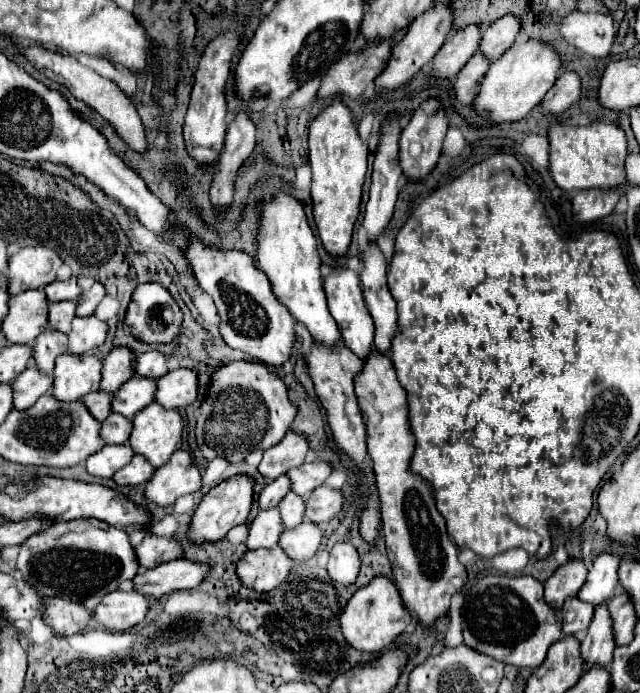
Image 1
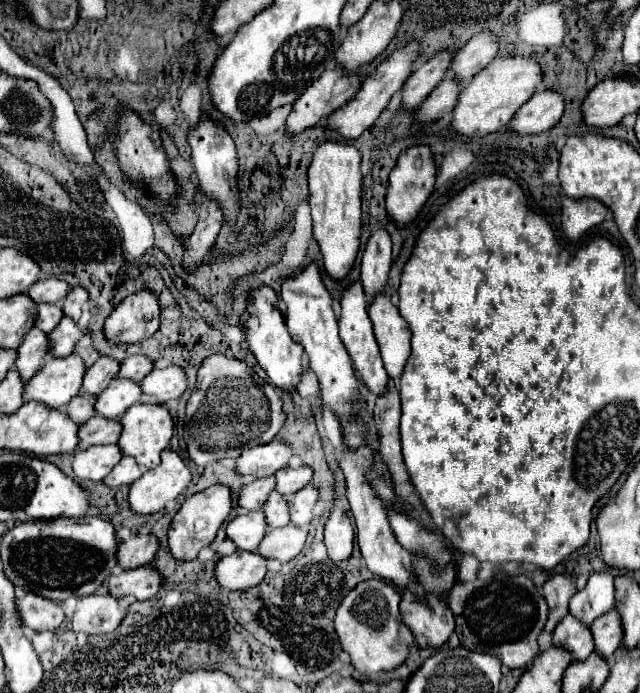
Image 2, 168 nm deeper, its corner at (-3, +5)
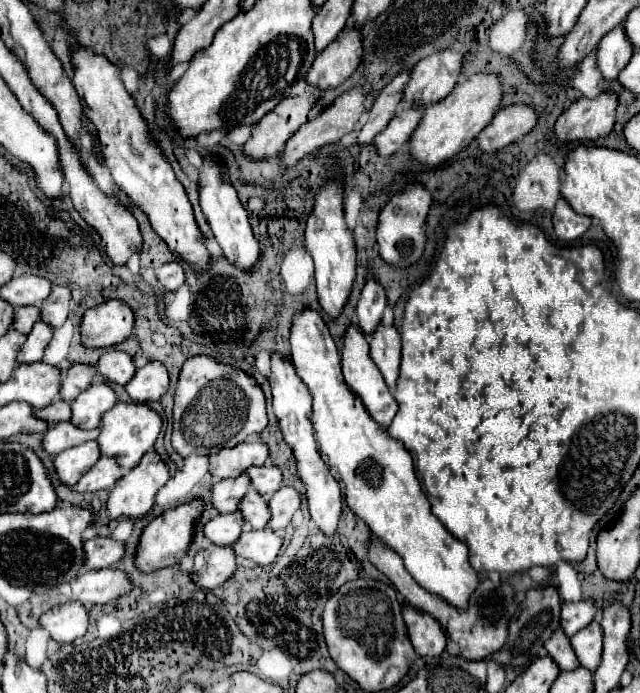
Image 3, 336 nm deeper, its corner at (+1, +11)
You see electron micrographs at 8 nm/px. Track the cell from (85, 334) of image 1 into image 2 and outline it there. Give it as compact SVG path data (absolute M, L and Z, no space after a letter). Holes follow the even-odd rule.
M62 317L62 321L56 325L56 329L52 333L48 333L50 355L54 355L54 357L68 357L74 351L76 341L82 335L84 335L84 331L78 329L78 325L72 319Z

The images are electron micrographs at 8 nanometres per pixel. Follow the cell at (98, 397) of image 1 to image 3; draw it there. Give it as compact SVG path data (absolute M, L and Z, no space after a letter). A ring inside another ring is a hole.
M56 399L52 401L52 405L36 411L36 417L42 417L48 423L58 423L58 421L70 421L72 417L72 409L70 403L64 399Z

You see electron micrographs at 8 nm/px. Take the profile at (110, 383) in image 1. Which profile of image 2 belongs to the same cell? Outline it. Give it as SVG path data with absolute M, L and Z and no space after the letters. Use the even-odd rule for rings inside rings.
M100 357L84 375L82 379L82 393L86 395L100 395L104 387L116 377L116 371L120 369L120 363L110 357Z

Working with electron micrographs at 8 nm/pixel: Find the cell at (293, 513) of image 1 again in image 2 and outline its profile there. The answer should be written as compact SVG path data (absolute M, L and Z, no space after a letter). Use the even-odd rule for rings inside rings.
M272 491L268 495L268 499L266 499L264 507L262 507L262 513L264 513L266 525L270 529L288 525L288 501L282 495L276 495L276 491Z

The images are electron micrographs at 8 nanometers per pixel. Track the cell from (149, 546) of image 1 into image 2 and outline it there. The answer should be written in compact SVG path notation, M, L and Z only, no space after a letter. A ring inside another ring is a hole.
M134 535L118 545L116 559L122 569L136 569L148 565L158 551L158 539L154 535Z

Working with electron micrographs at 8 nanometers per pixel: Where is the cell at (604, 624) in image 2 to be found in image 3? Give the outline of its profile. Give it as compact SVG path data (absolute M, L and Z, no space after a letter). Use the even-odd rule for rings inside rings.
M592 621L590 625L586 625L582 631L578 631L570 643L578 655L578 661L582 667L594 671L600 665L600 657L602 657L602 629L598 621Z

